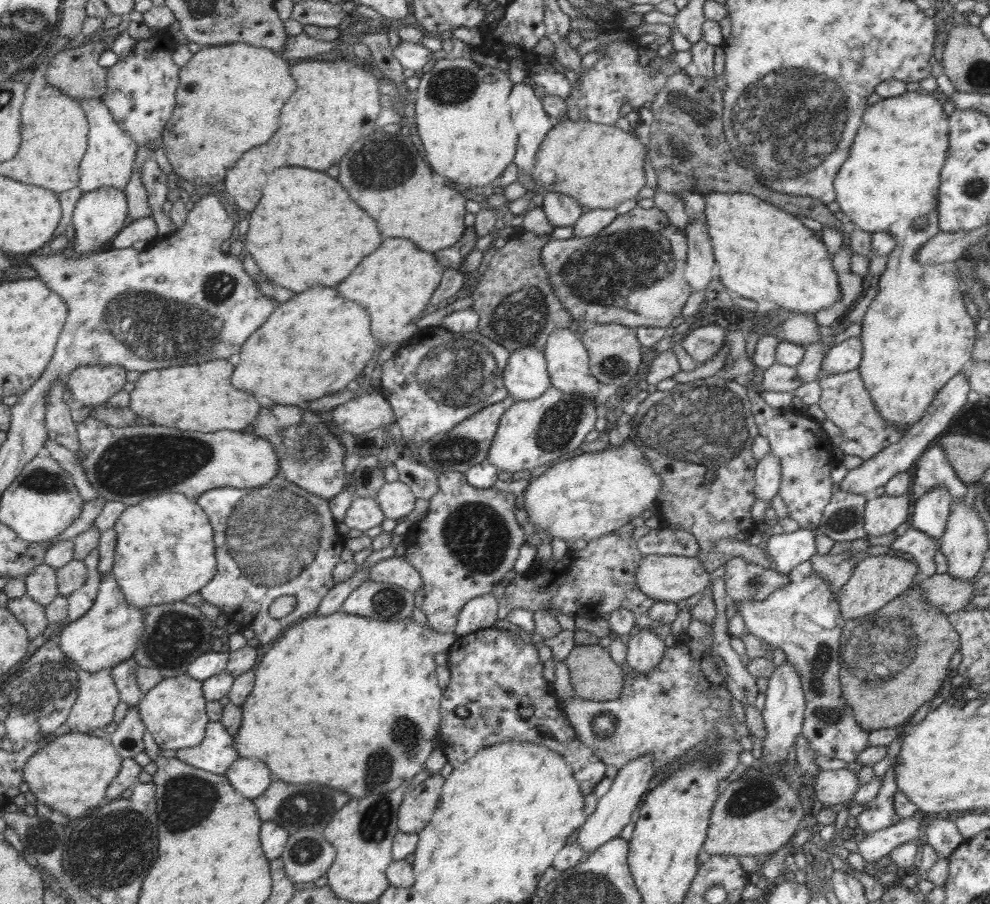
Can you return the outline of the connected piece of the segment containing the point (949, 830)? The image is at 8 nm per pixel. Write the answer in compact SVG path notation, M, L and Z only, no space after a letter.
M932 815L926 828L927 844L932 846L935 858L948 858L954 849L965 841L956 826L946 815Z

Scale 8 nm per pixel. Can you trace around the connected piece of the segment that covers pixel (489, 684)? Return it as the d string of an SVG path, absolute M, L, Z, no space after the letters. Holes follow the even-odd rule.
M489 627L456 638L447 652L451 676L448 688L443 690L439 710L438 746L454 769L492 744L534 742L558 752L566 760L584 796L594 792L595 786L605 777L607 765L574 734L553 684L544 679L543 664L534 643L526 644L508 630ZM529 705L535 708L534 713L525 720L518 708ZM460 706L468 710L468 717L456 715L454 710Z

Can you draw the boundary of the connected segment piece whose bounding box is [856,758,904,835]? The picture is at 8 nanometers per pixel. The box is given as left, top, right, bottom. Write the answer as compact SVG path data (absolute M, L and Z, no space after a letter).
M897 758L891 762L891 767L886 771L885 776L882 779L882 788L878 792L878 796L871 800L868 808L864 809L856 817L858 825L866 831L866 834L870 834L886 828L904 820L904 817L898 815L894 809L893 796L898 790L896 785L896 775L894 765Z

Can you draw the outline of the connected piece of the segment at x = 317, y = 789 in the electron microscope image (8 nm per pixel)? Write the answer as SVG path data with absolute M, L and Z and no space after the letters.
M273 780L262 796L258 796L252 801L256 805L256 812L260 820L272 821L282 826L288 833L294 834L294 832L307 827L323 831L325 825L332 820L334 812L340 810L342 804L348 802L348 798L350 796L346 792L326 788L322 784L286 784L280 780Z

